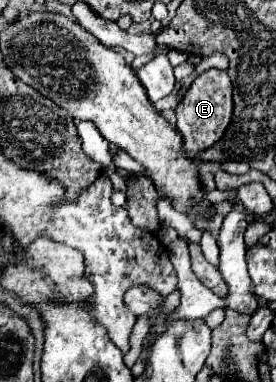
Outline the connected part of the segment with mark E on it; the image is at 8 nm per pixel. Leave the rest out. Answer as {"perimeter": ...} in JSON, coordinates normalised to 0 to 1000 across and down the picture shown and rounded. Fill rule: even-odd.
{"perimeter":[[[746,183],[725,194],[688,230],[674,236],[667,257],[638,277],[638,340],[659,356],[667,393],[681,403],[717,403],[790,372],[812,340],[833,325],[841,304],[841,215],[812,183]]]}

